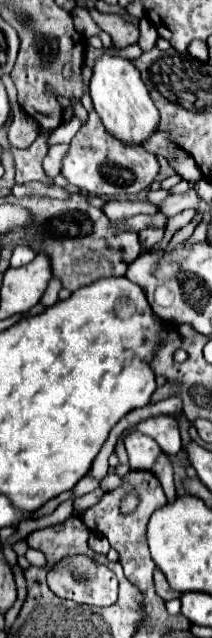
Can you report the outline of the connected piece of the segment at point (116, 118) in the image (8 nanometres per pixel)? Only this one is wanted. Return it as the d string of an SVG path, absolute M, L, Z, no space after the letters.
M101 56L91 76L91 100L105 130L123 144L143 144L159 126L159 110L155 108L141 74L127 58Z

